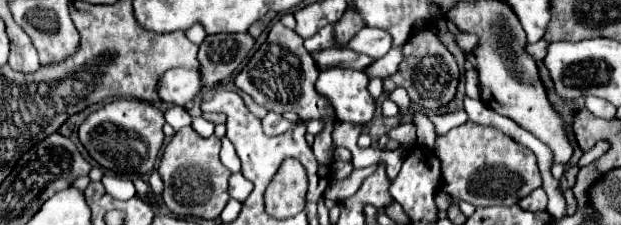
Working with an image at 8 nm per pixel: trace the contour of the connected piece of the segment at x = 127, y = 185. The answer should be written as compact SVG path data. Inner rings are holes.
M111 173L103 175L103 185L105 185L107 193L117 197L117 199L131 199L135 195L135 187L133 187L131 181L119 179L119 177L111 175Z

